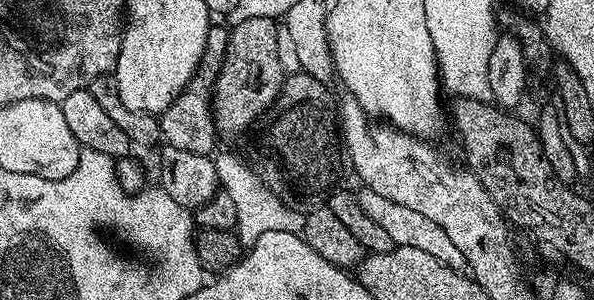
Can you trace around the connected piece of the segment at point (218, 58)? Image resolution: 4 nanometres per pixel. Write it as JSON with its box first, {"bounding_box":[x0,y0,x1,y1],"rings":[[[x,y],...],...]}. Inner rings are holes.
{"bounding_box":[159,25,229,155],"rings":[[[210,25],[207,32],[207,44],[203,44],[203,56],[199,60],[191,80],[185,82],[185,90],[179,92],[176,100],[159,116],[161,137],[165,146],[183,148],[183,152],[207,155],[212,155],[218,149],[219,131],[213,122],[213,89],[227,56],[229,32],[228,25]]]}

